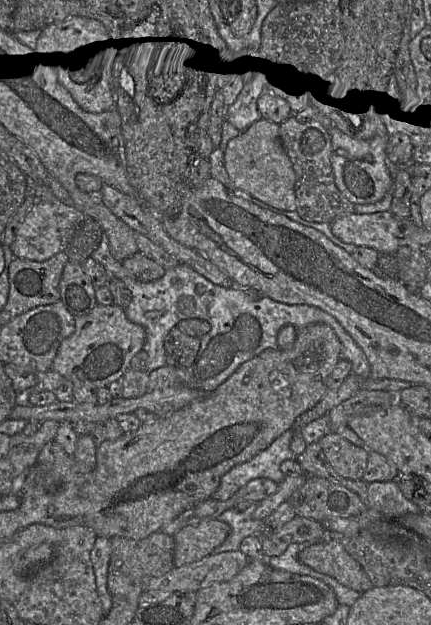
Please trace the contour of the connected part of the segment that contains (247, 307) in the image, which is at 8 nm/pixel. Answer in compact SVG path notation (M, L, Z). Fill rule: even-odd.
M103 235L97 249L89 257L100 263L106 271L114 277L123 281L131 291L132 299L125 309L127 318L136 324L144 327L146 339L143 351L147 353L147 371L151 372L167 365L167 353L164 348L164 340L172 328L177 327L178 323L185 319L202 319L210 324L210 330L200 338L200 348L193 364L185 369L186 384L194 389L199 389L209 393L227 380L244 362L254 358L266 349L277 349L277 335L280 329L286 325L292 325L299 330L315 323L323 323L330 326L336 333L341 343L341 358L351 363L351 373L360 376L365 380L364 389L367 390L385 390L393 393L399 393L401 390L411 387L412 383L395 379L372 380L370 378L371 368L364 351L353 340L351 335L342 327L342 325L330 314L322 309L307 305L295 304L289 305L281 303L264 296L258 301L254 301L238 286L223 287L212 283L210 280L196 272L186 264L179 264L173 268L167 269L164 275L154 281L141 282L135 279L110 253L109 240Z

